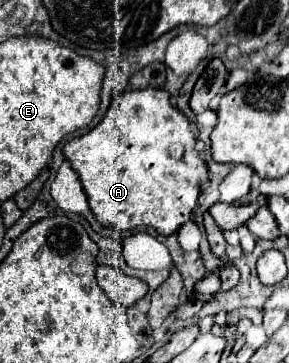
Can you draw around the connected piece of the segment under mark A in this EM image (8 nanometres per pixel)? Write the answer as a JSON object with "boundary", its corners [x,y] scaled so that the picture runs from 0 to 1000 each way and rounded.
{"boundary":[[[505,240],[422,251],[394,267],[360,328],[298,372],[235,388],[215,416],[249,466],[270,477],[304,537],[311,581],[346,620],[381,620],[422,636],[512,620],[554,647],[588,647],[657,603],[692,537],[692,499],[720,488],[713,449],[685,433],[671,399],[678,372],[657,355],[651,328],[588,289],[588,262],[567,245]]]}

